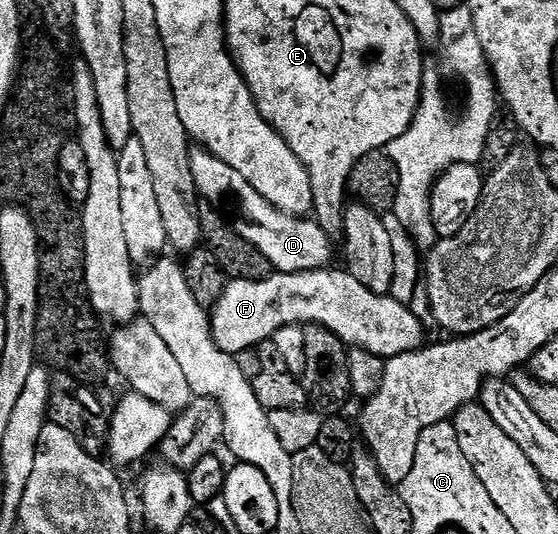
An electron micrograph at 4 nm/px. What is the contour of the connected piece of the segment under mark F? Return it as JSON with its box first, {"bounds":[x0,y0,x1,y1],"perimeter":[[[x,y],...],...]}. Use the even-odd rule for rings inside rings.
{"bounds":[210,267,423,358],"perimeter":[[[328,267],[314,269],[313,271],[301,271],[300,273],[272,272],[270,277],[260,281],[228,280],[223,286],[223,294],[215,307],[210,310],[211,337],[215,340],[221,351],[232,355],[238,355],[254,350],[263,341],[270,341],[279,328],[286,325],[320,325],[333,335],[342,339],[343,344],[356,349],[364,349],[381,358],[396,357],[402,353],[408,353],[414,349],[422,349],[423,329],[420,318],[411,312],[408,306],[394,300],[390,295],[380,295],[369,291],[353,275],[342,268]]]}

